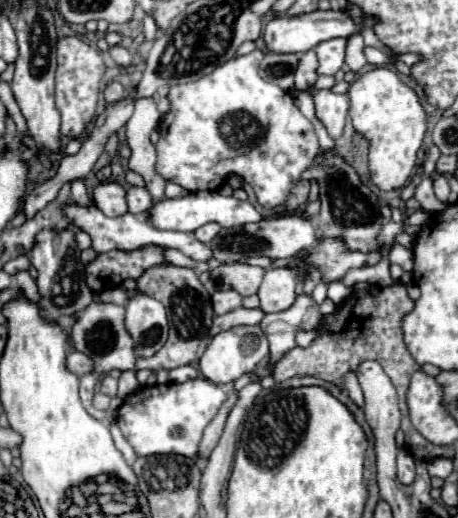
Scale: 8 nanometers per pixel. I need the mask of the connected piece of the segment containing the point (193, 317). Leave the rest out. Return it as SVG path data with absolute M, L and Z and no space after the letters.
M159 264L159 266L151 266L149 270L145 270L135 282L141 294L153 296L165 306L167 318L169 318L169 340L151 358L137 358L137 368L149 368L157 372L161 368L177 368L177 366L197 362L203 356L211 340L209 326L213 318L211 294L199 282L197 274L189 268L179 268L173 264Z

